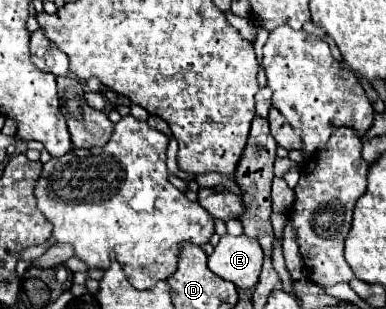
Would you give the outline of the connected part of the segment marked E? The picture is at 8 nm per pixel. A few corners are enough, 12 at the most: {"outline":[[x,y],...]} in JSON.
{"outline":[[223,235],[209,269],[239,289],[257,285],[263,249]]}

